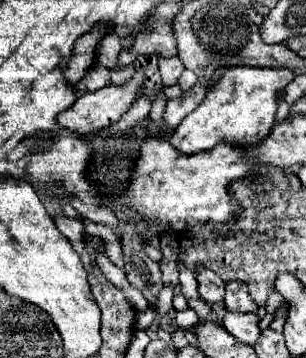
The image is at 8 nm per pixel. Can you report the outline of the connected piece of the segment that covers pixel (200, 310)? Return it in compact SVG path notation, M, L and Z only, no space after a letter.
M188 299L188 307L194 309L202 321L204 321L204 319L210 315L210 311L212 311L202 299Z

